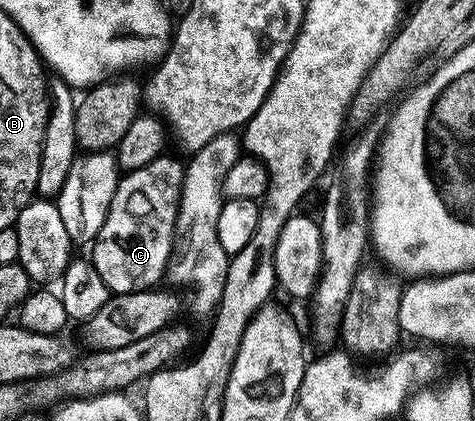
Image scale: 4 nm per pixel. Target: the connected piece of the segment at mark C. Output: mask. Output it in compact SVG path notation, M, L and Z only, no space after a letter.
M165 155L150 159L139 170L124 173L118 179L107 218L91 245L93 265L99 270L99 278L107 282L110 293L144 292L166 275L185 170L182 161Z

